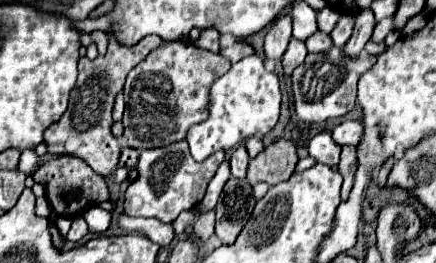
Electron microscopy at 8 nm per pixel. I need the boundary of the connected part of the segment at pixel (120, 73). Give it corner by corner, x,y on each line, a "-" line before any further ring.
106,33
106,35
108,35
108,51
106,51
106,55
98,55
96,59
80,57
80,63
78,63
80,75
78,75
76,87
70,93
68,109
56,123
52,123
44,131
44,141
50,145
48,147
50,153
68,153
68,155
80,157
98,175
112,175
114,169
116,169
118,157
120,157
120,143
110,131
114,99
124,89
126,75
144,57
148,57
150,51
154,51
156,47
160,47
164,43
164,39
160,39
158,35
148,35
142,41
138,41
136,45
128,47
128,45
118,43
114,33

